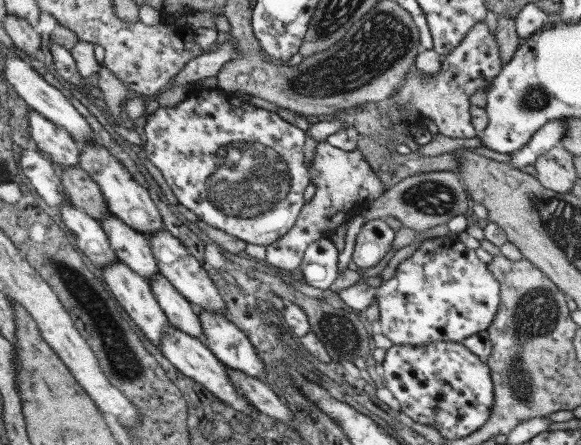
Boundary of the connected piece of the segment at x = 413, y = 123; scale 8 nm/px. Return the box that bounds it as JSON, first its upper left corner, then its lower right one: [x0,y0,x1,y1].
[374,21,502,139]

